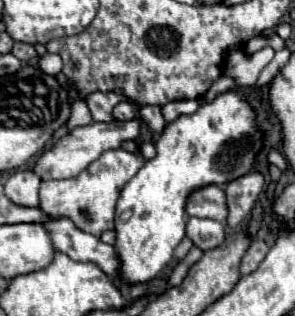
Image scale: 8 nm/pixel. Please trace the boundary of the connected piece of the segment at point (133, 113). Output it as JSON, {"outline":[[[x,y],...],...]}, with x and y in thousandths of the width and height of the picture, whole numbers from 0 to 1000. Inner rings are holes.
{"outline":[[[410,320],[390,339],[383,364],[390,364],[397,383],[437,383],[437,377],[458,377],[464,370],[464,339],[451,326],[437,326],[437,320]]]}

